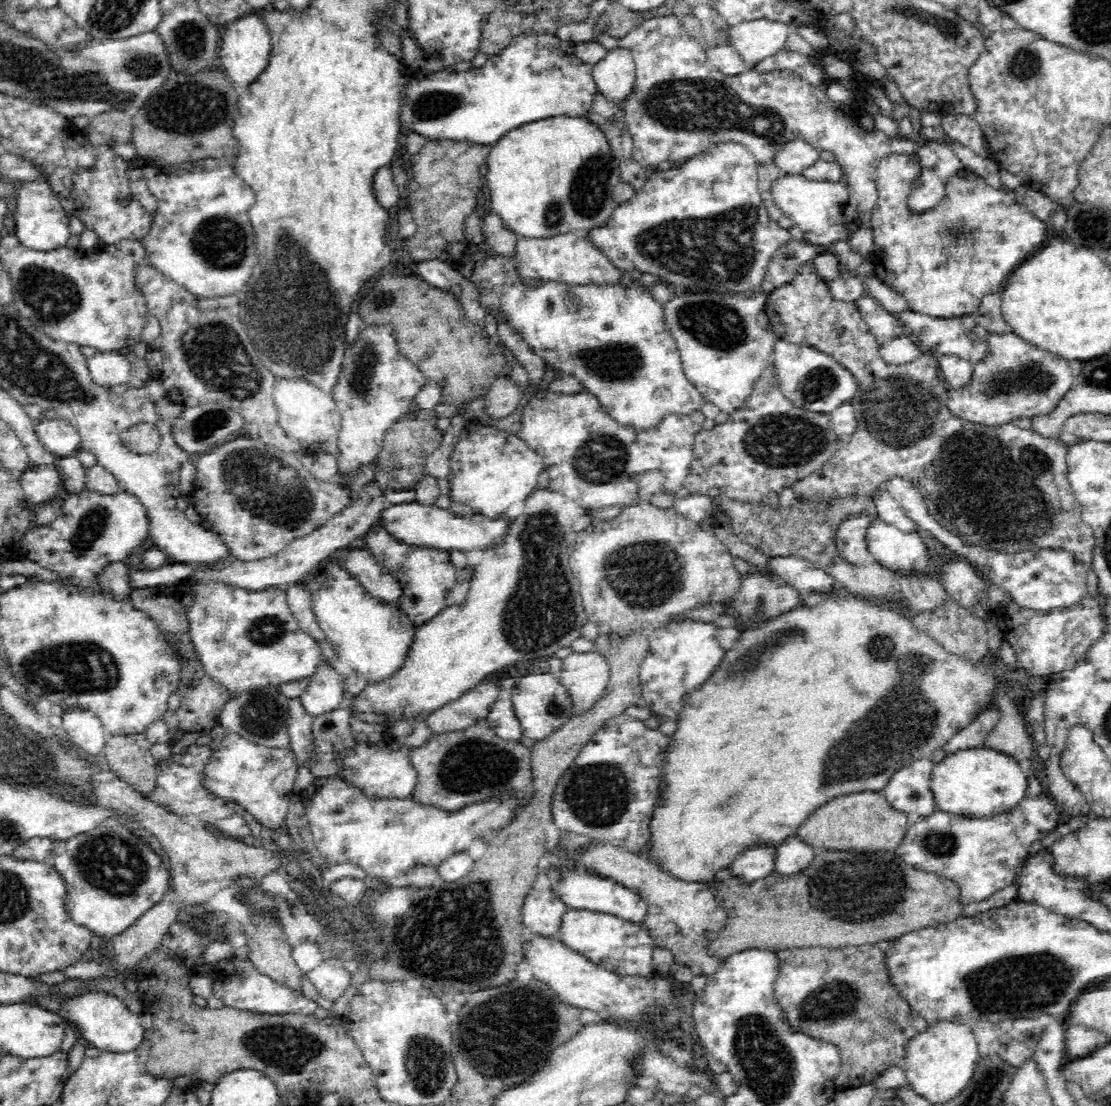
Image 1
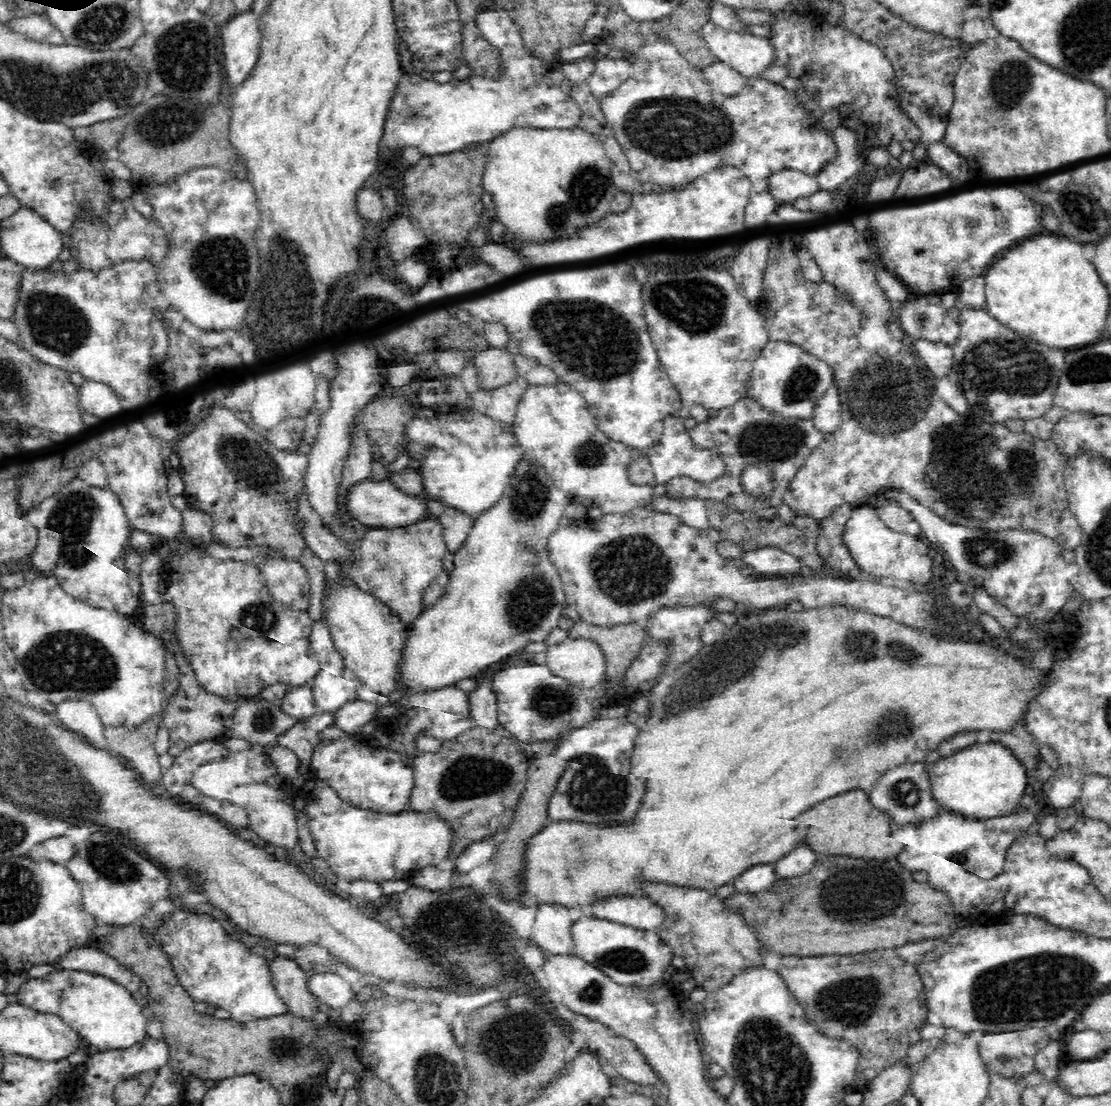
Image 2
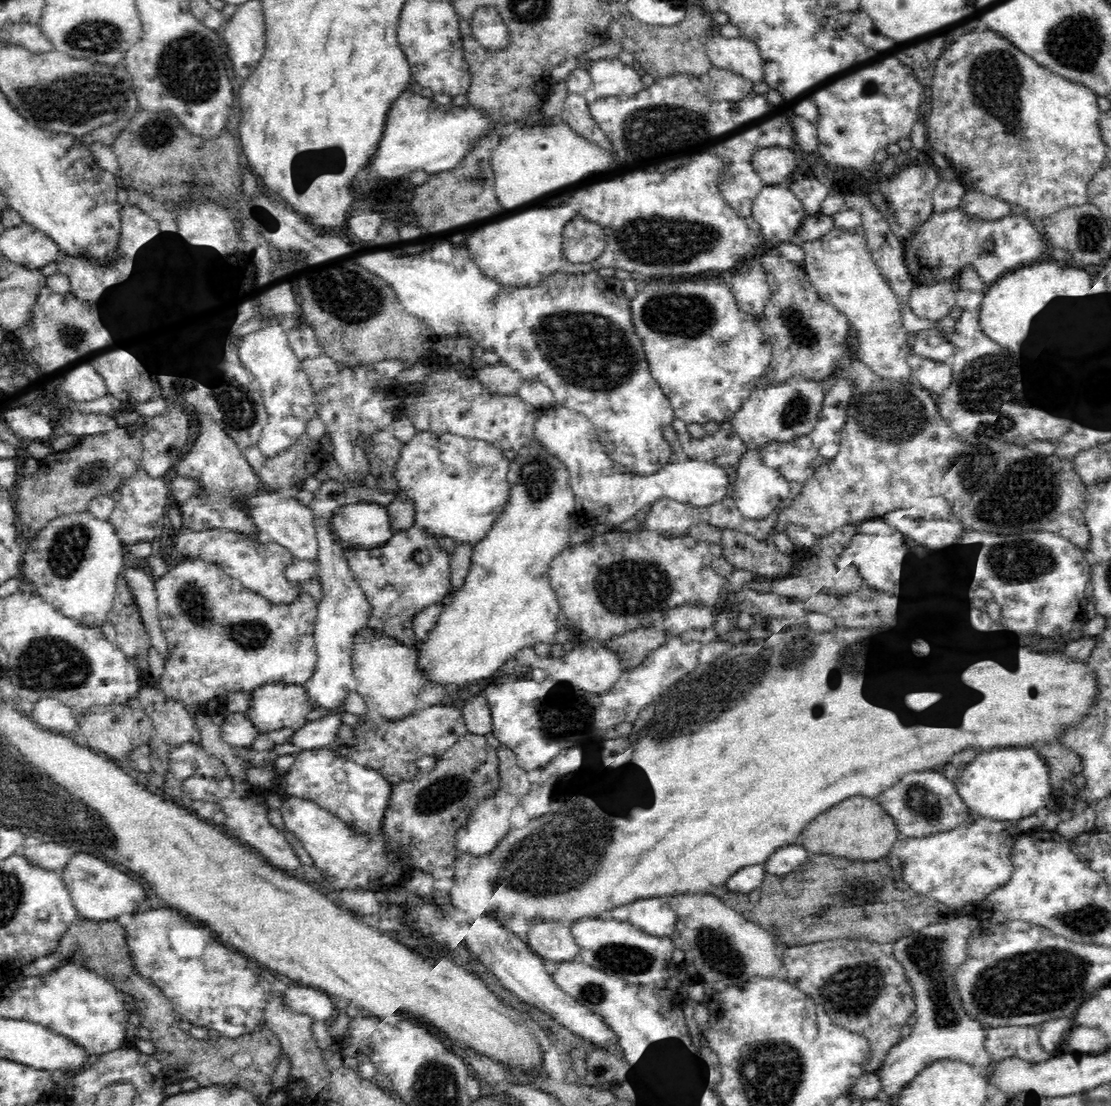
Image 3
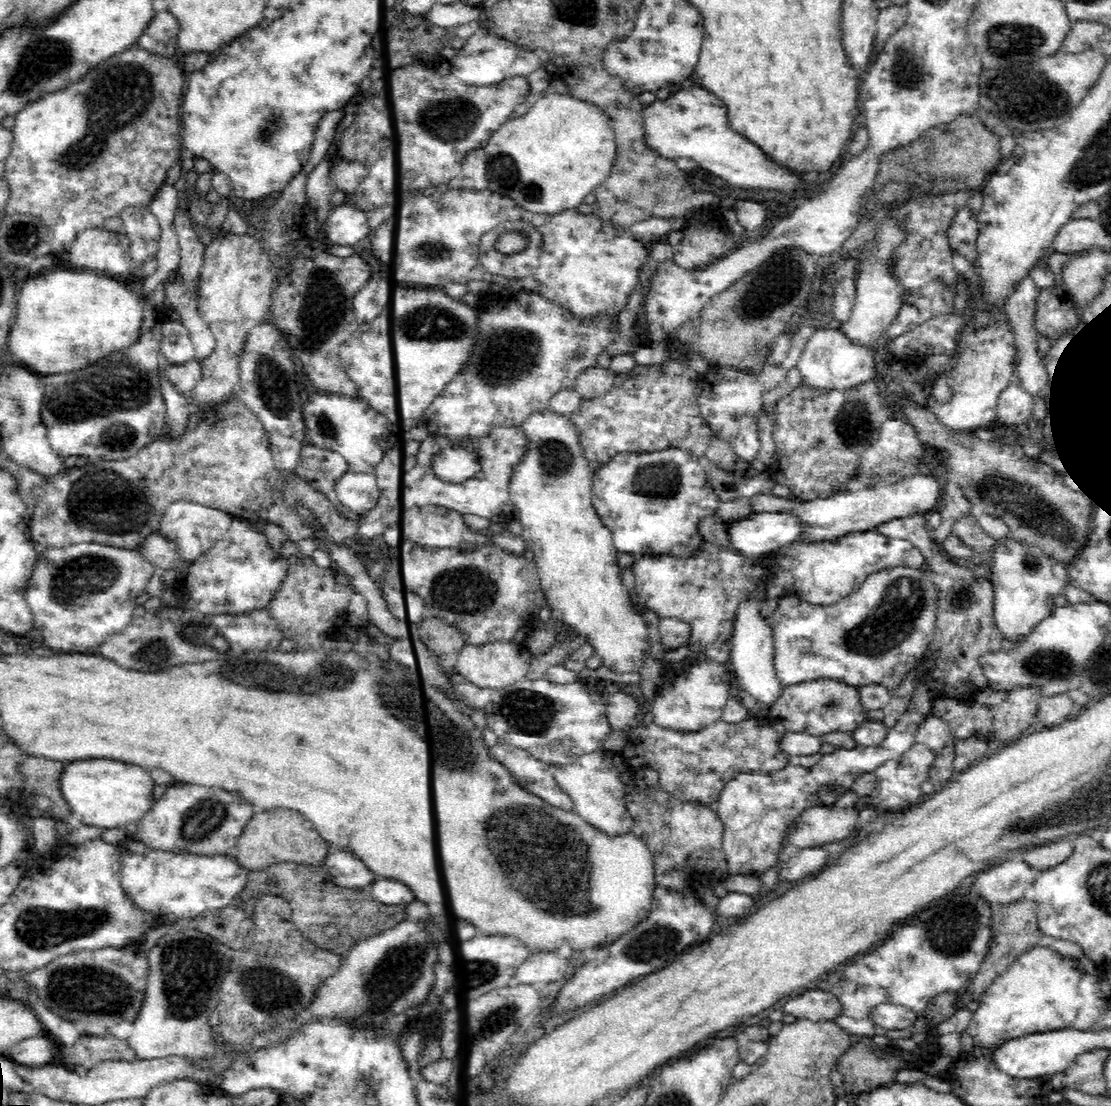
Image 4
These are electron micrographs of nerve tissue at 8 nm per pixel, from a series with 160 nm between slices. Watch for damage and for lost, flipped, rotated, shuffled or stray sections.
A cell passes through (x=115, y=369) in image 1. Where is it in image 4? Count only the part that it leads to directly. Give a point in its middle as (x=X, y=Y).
(x=1013, y=406)

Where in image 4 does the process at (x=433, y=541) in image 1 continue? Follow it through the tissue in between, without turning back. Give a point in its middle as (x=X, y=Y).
(x=762, y=533)

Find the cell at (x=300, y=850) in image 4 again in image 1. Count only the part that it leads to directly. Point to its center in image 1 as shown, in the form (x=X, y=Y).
(x=860, y=821)

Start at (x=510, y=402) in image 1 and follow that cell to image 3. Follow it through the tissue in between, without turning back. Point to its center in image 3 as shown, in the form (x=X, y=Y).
(x=498, y=380)

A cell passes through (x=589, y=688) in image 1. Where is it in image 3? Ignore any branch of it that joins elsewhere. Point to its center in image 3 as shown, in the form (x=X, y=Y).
(x=594, y=670)

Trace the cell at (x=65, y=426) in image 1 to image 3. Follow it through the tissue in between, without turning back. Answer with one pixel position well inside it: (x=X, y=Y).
(x=27, y=426)

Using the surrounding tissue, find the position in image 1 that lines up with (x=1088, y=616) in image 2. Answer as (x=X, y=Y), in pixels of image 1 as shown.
(x=1098, y=626)

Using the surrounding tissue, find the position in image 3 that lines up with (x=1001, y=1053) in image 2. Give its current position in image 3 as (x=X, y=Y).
(x=998, y=1045)

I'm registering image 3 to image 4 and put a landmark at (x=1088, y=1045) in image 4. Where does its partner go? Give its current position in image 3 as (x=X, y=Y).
(x=14, y=1049)

